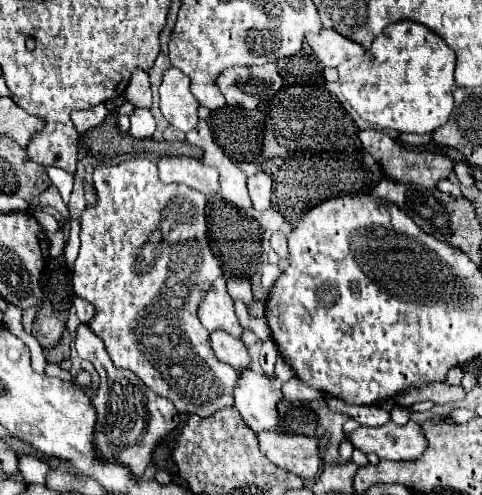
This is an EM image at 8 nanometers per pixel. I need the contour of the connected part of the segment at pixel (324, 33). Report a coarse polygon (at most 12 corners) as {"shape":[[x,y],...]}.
{"shape":[[321,30],[305,40],[327,68],[339,66],[339,32]]}

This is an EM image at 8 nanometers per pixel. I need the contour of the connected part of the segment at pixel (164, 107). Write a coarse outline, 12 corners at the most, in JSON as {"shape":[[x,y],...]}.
{"shape":[[169,68],[159,96],[171,126],[189,132],[197,126],[199,102],[189,78]]}

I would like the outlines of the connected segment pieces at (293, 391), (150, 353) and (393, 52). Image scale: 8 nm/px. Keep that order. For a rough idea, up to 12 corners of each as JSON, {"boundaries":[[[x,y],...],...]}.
{"boundaries":[[[297,378],[283,384],[283,400],[311,402],[323,398],[319,390]],[[97,166],[75,294],[115,366],[181,414],[233,406],[197,304],[253,278],[239,208]],[[387,26],[337,70],[373,128],[431,134],[451,116],[455,52]]]}

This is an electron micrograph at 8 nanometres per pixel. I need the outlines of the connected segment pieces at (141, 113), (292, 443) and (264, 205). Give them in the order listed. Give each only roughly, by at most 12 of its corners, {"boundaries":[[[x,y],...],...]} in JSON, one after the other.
{"boundaries":[[[135,108],[129,114],[129,134],[151,138],[155,120],[151,110]],[[257,432],[259,450],[301,478],[321,468],[317,436]],[[265,172],[249,176],[247,188],[255,210],[271,208],[273,182]]]}

